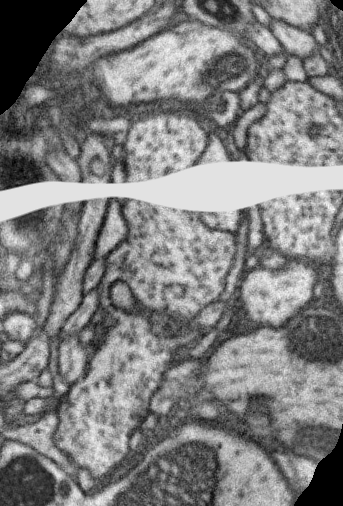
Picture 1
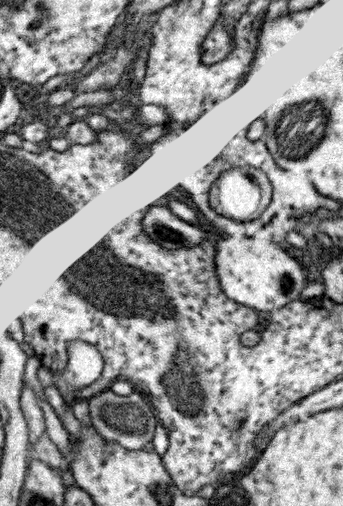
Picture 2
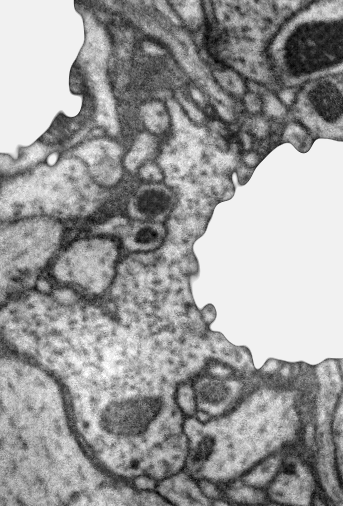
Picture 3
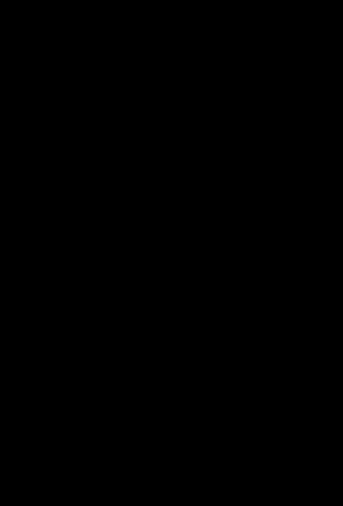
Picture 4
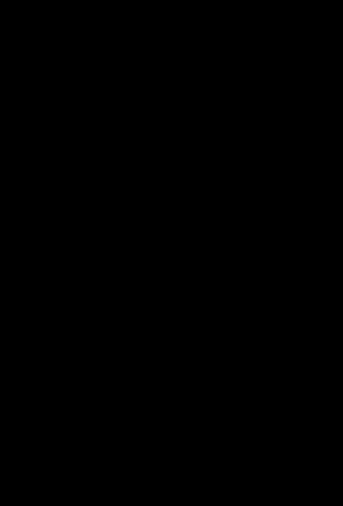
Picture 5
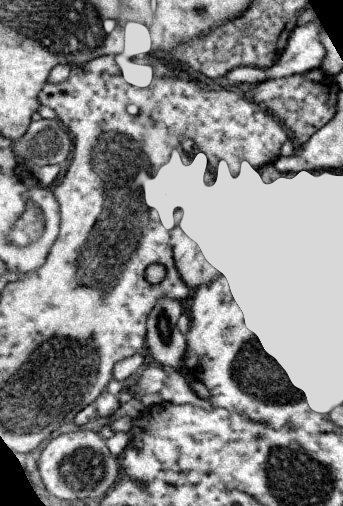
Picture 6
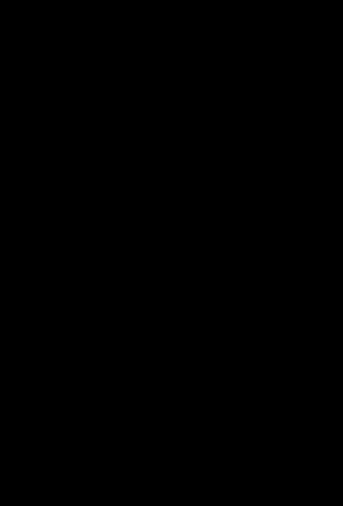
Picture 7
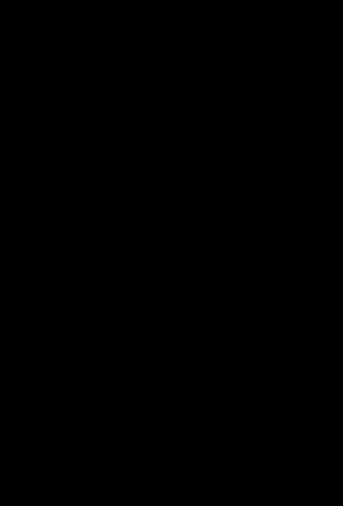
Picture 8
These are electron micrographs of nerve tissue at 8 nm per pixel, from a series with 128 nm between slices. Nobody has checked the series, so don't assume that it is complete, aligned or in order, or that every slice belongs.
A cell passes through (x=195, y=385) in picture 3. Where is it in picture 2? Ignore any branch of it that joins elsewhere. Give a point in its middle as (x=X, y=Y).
(x=129, y=421)

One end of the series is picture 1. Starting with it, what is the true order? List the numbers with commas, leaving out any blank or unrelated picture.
1, 3, 2, 6

